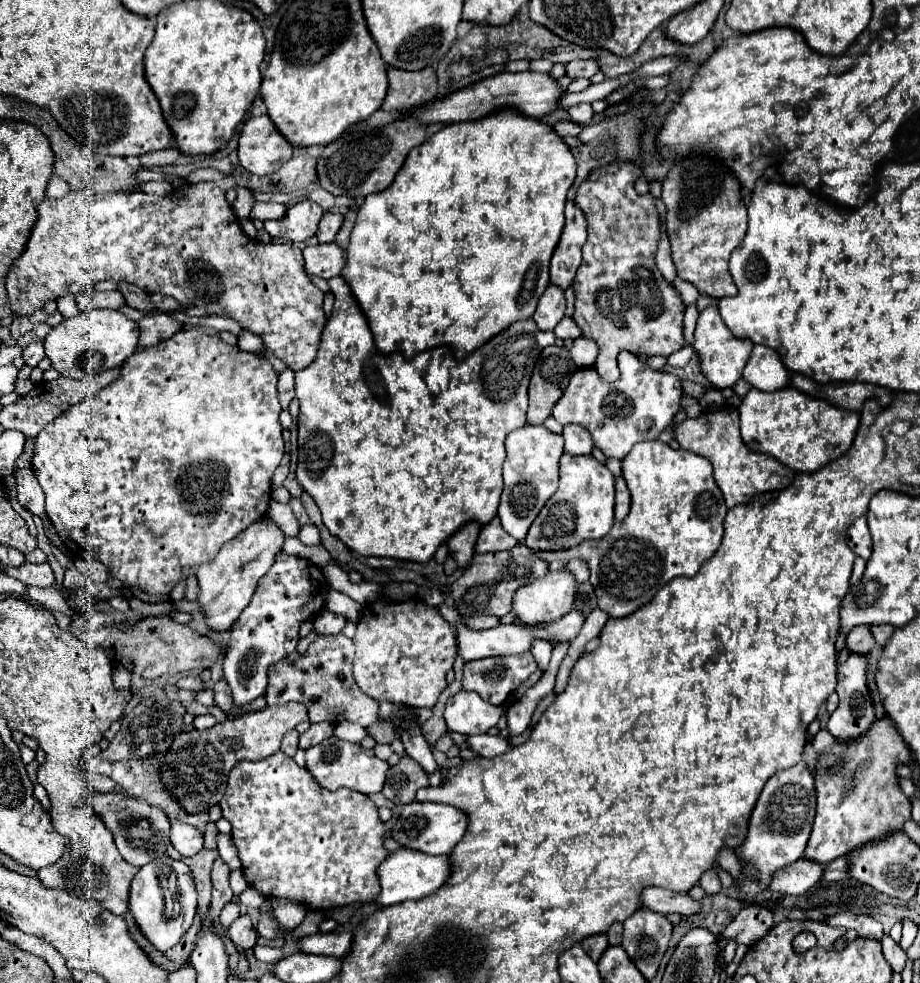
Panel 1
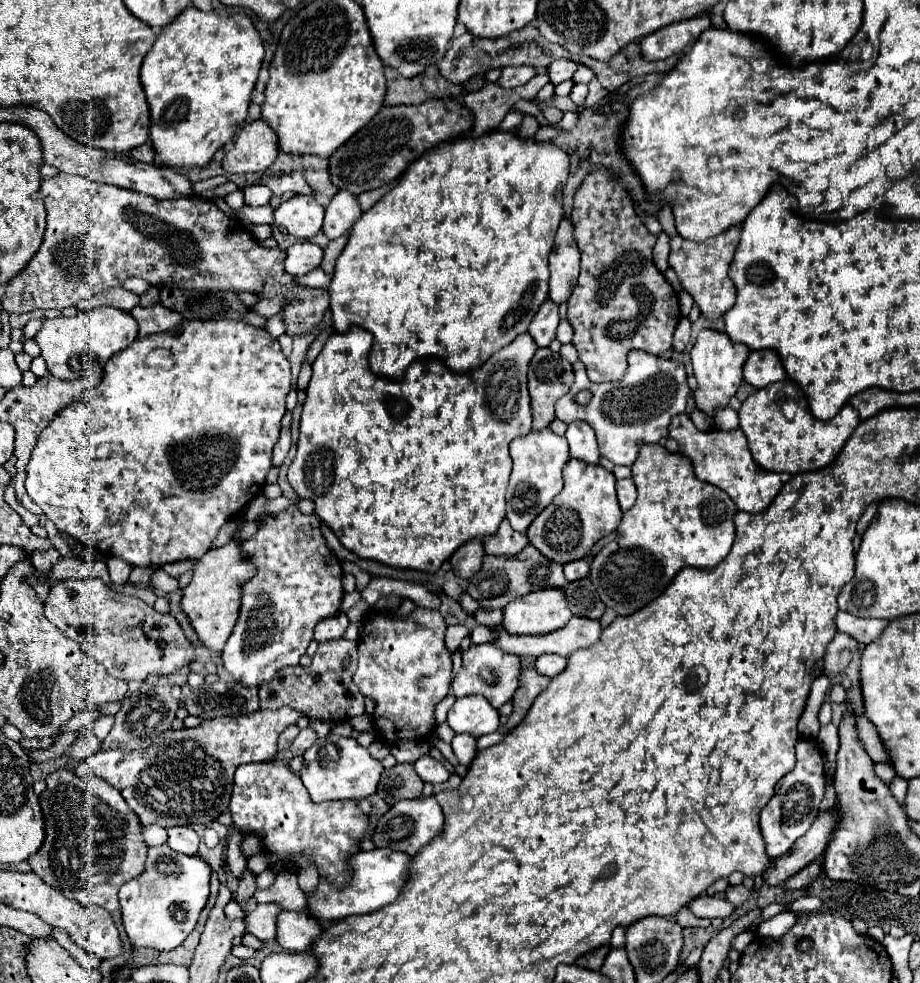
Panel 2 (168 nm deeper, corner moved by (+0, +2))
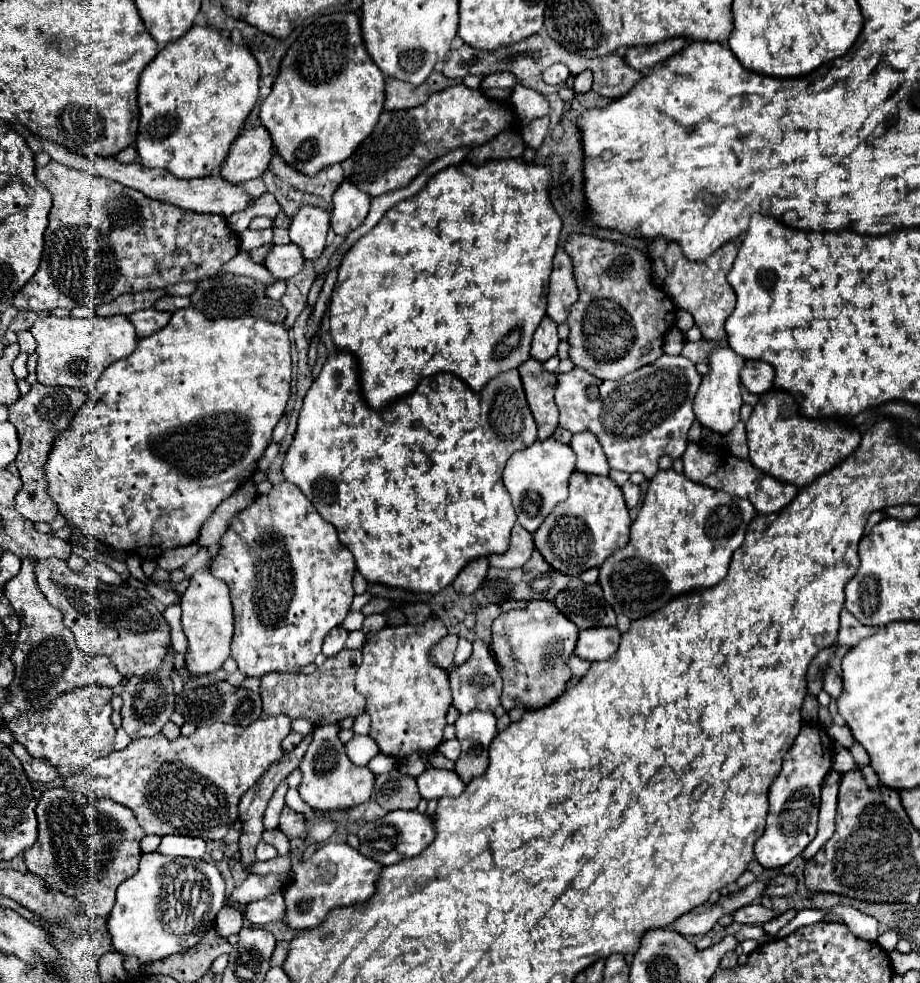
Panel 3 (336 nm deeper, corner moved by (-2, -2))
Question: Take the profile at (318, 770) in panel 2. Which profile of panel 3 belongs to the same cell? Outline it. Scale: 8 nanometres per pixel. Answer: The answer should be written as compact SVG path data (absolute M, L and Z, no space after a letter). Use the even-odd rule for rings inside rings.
M317 725L313 729L313 739L299 763L303 779L297 787L301 799L313 811L335 811L335 809L353 809L365 801L369 801L373 793L375 775L369 767L357 767L349 761L345 753L345 745L339 741L339 725Z

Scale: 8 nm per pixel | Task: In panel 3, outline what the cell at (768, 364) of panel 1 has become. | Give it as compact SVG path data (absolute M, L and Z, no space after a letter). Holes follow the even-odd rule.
M745 361L741 369L741 383L755 395L763 395L773 389L773 369L763 361Z

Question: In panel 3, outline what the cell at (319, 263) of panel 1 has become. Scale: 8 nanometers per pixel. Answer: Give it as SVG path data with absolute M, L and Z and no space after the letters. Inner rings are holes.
M289 243L289 245L273 245L263 261L263 267L275 279L289 279L303 269L303 263L305 261L299 249L293 243Z

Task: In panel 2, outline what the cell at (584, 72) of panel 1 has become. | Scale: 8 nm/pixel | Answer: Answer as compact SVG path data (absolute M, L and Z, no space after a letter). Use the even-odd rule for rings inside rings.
M559 59L559 61L553 61L549 65L549 77L551 77L551 83L553 85L559 85L561 81L565 79L571 79L573 73L579 69L581 65L577 61L571 61L571 59Z

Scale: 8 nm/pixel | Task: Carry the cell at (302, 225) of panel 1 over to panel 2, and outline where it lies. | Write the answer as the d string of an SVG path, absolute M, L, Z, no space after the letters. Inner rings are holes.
M295 195L277 207L273 211L273 217L275 217L273 227L285 229L289 235L299 239L311 239L323 225L323 207L317 203L313 195Z

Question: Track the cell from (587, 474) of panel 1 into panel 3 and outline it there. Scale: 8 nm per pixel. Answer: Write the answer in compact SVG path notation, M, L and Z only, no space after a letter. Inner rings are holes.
M575 471L569 479L569 497L559 503L533 533L535 547L543 559L565 575L579 575L591 567L601 567L607 557L629 543L629 535L631 517L621 489L609 477L585 475L581 471Z

